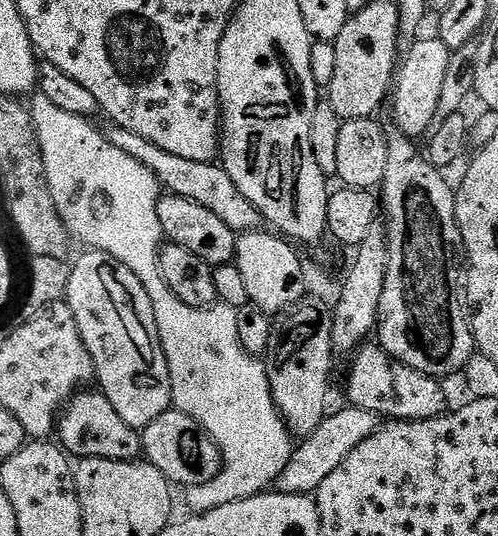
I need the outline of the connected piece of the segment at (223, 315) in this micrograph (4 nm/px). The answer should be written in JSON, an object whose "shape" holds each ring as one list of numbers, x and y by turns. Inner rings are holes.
{"shape":[[41,95,35,97,35,101,28,105,30,118,34,121,34,130,38,132,40,151,46,164,46,182,60,219,75,242,83,241,87,250,120,259,120,263,124,263,124,267,128,267,128,271,132,271,132,275,144,283,144,291,148,291,148,299,152,299,156,327,168,363,173,408,200,423,221,452,222,469,216,478,207,484,187,488,188,509,203,513,212,507,222,507,226,503,239,502,240,499,265,492,277,482,293,457,294,437,272,399,265,364,244,351,240,327,237,326,238,310,221,303,211,309,188,307,188,303,180,303,180,299,172,295,172,287,164,283,164,275,160,271,158,251,164,244,164,238,158,214,160,186,156,175,152,175,144,163,132,159,132,155,124,155,120,147,112,147,103,130,93,129,90,126,93,124,87,118,68,115,68,111,60,111,48,98]]}

